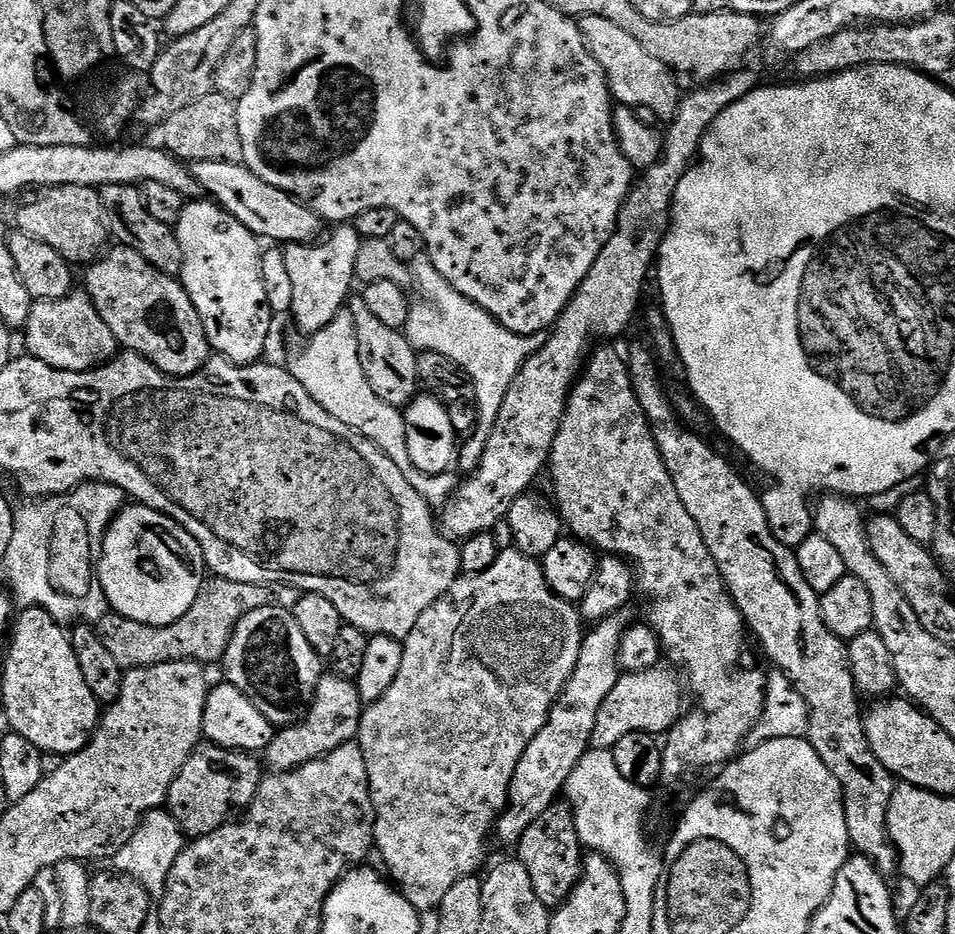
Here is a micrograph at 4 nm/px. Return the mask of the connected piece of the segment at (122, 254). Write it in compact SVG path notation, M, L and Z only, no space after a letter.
M115 246L109 247L107 251L103 253L102 258L89 263L86 271L88 271L89 288L87 288L87 291L91 295L92 305L96 307L98 314L102 314L102 322L106 322L106 326L110 326L110 334L114 334L116 343L121 349L134 352L137 356L146 358L153 366L158 370L162 370L168 376L195 376L197 372L201 372L201 370L204 369L204 364L210 359L210 349L208 346L208 339L206 338L206 330L202 326L202 318L198 318L198 310L194 306L190 294L184 289L184 285L180 283L175 275L167 276L166 273L159 272L146 257L135 252L132 248L115 248Z

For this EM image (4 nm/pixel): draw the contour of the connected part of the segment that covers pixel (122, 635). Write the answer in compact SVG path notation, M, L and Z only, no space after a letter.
M212 576L205 579L198 590L194 606L190 606L190 610L186 610L186 614L182 614L182 618L173 624L150 626L134 622L125 616L109 614L99 620L98 633L102 646L110 650L110 654L118 661L118 666L125 670L179 660L194 660L197 664L211 666L215 660L216 663L223 661L230 638L246 614L263 608L291 610L300 601L301 595L297 588L285 584L230 582L221 576Z

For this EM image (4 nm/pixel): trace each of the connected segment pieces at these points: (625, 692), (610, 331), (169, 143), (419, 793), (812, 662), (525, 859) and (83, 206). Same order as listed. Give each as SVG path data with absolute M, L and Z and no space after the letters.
M657 666L645 672L624 672L614 690L606 694L602 710L598 710L598 722L594 722L592 748L610 750L621 738L626 738L626 734L645 732L654 737L667 734L685 711L683 695L685 696L681 677L671 667Z
M745 66L724 73L710 84L696 86L681 99L666 128L664 152L660 160L643 169L620 211L612 237L594 262L590 274L578 286L570 302L548 332L546 346L537 348L525 359L506 390L506 398L495 409L496 421L488 432L480 465L469 480L461 479L438 516L441 533L463 542L483 532L491 532L499 520L507 517L511 504L529 491L539 472L545 471L552 443L558 434L568 395L580 379L585 363L597 342L620 336L632 324L648 275L653 275L664 235L672 222L672 203L676 201L678 182L692 167L700 144L710 126L734 102L746 98L758 87L758 80Z
M213 90L198 102L183 107L162 124L164 151L172 153L185 162L209 160L210 162L241 163L244 159L244 150L236 106L237 101L226 98L221 92Z
M501 551L490 570L482 570L478 574L461 575L448 588L448 593L438 598L418 618L414 630L402 642L402 666L398 670L398 678L390 685L390 690L382 694L364 710L360 720L358 743L366 758L366 774L368 789L372 795L372 805L376 811L376 834L374 848L384 859L388 867L387 875L391 883L404 895L406 902L414 906L417 912L430 912L439 909L442 898L454 886L454 882L462 882L462 878L475 876L485 867L484 859L488 856L488 836L493 835L496 820L504 813L510 794L510 782L514 778L514 770L518 770L518 762L522 762L522 754L526 754L526 746L534 742L538 730L546 726L546 718L562 694L570 674L574 674L574 666L578 666L578 654L582 650L582 642L586 635L586 626L582 621L579 607L571 600L564 600L554 594L544 578L544 569L539 559L532 559L517 551Z
M648 346L634 349L632 353L627 353L626 363L634 394L638 398L638 406L642 406L642 414L646 414L652 437L658 446L658 454L662 454L662 462L666 462L666 470L674 482L674 490L678 490L678 498L682 506L686 506L686 514L694 518L694 526L698 526L698 534L702 534L702 542L706 542L706 550L710 550L732 601L736 603L736 608L743 616L751 635L753 632L760 639L765 654L776 663L775 667L783 672L808 704L806 739L814 746L818 758L826 762L830 774L834 774L834 778L838 778L842 786L849 845L859 855L865 856L879 870L881 876L895 877L898 872L898 857L896 847L888 836L886 810L890 806L890 798L897 781L890 774L890 770L886 770L886 766L882 766L882 762L874 758L874 750L870 750L870 742L866 742L864 717L862 707L860 708L862 700L850 674L845 641L830 634L830 630L822 622L820 596L812 589L810 582L806 582L796 561L795 551L774 538L766 518L763 499L758 492L746 484L700 437L687 432L683 422L676 417L660 382L661 369L653 349Z
M564 802L552 804L550 810L546 810L546 814L542 814L542 818L537 818L530 825L530 830L522 834L518 851L518 859L522 866L526 866L526 874L530 874L534 894L538 894L538 902L542 902L542 906L549 910L561 908L578 886L580 876L584 873L586 855L569 805Z
M62 186L61 188L39 189L16 212L15 227L54 246L62 258L73 265L87 265L95 261L109 247L108 212L104 209L104 200L99 191L86 186Z

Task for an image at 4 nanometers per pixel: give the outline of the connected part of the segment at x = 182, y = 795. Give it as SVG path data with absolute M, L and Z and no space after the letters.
M201 742L190 754L186 766L182 766L178 778L174 778L166 810L176 819L185 837L210 834L229 823L231 812L239 813L251 806L262 779L260 768L261 761L253 753L235 752L217 744Z

